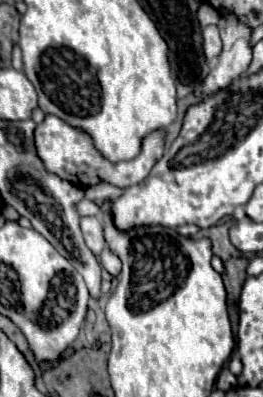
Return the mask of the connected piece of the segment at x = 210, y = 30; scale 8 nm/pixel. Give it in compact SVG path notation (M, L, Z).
M207 26L203 28L203 52L207 62L211 62L213 58L217 58L221 54L223 42L221 42L221 34L217 26Z

